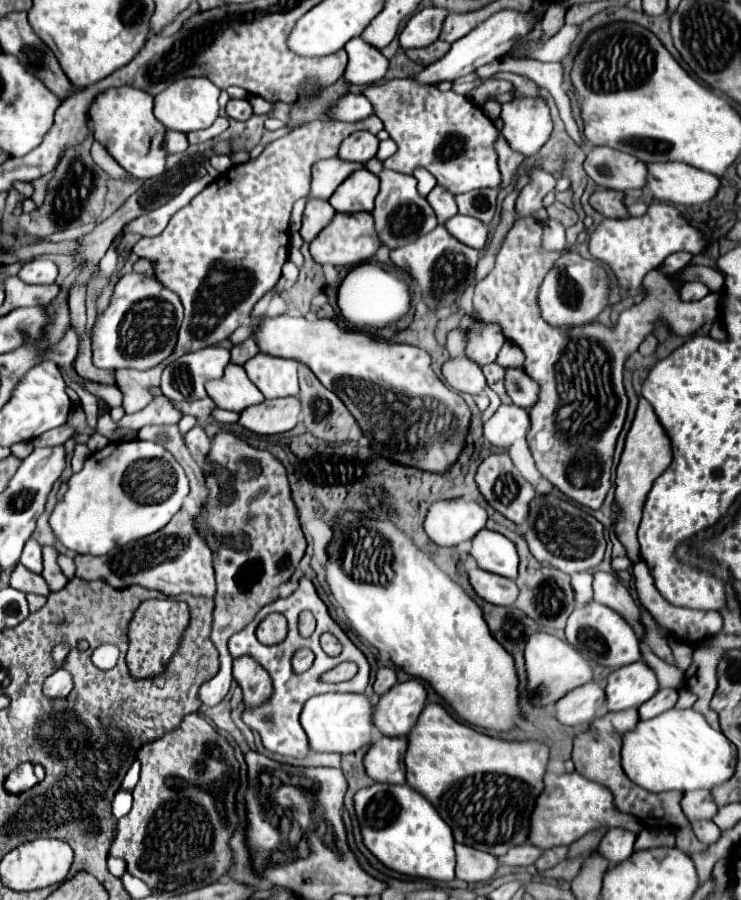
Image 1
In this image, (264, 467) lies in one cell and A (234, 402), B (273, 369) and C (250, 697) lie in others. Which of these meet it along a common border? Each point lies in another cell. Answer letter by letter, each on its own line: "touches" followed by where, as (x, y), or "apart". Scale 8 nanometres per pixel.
A: apart
B: apart
C: touches (231, 668)

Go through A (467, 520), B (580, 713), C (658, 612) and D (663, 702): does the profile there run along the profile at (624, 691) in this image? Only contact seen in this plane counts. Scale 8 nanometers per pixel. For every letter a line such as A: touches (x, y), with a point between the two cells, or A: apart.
A: apart
B: touches (605, 697)
C: apart
D: touches (648, 699)

